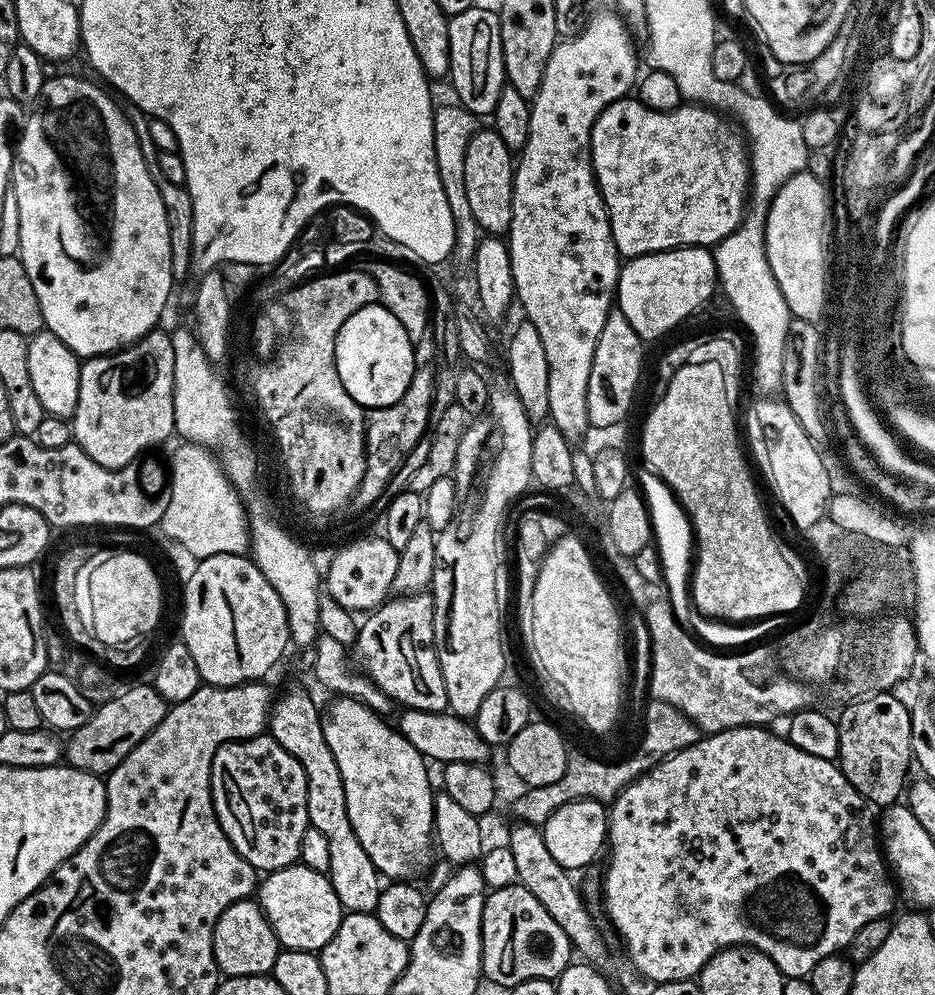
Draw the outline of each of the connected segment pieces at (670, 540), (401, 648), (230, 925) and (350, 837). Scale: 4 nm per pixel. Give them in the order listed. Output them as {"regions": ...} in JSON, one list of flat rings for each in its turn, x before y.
{"regions":[[[645,471,642,495,648,506,648,514,652,517,654,543,660,550,660,561,664,567,664,584,668,593,666,599,672,605,674,614,681,624,691,625,694,617,694,605,690,599,690,565,694,560,694,533,691,523,671,488,656,475,655,472]],[[404,594,394,600,375,609,374,615,363,617,355,643,364,655,363,671,397,705,418,711,444,712,448,708,448,699,434,642,431,595]],[[255,899,239,900,222,910,214,926,214,958,217,968,225,977,263,976,271,973,281,951,278,938]],[[292,688,281,700,279,697,273,703,266,728,282,746,282,750,294,754,302,770,306,770,308,823,324,835,329,844,329,868,326,875,334,886,334,894,338,894,341,909,345,913,375,913,382,889,382,877,374,862,370,862,370,854,362,850,362,842,358,842,358,834,354,834,350,826,344,779,338,770,338,762,334,762,334,754,330,754,330,746,326,746,321,709,320,712,316,709,315,702,302,689]]]}

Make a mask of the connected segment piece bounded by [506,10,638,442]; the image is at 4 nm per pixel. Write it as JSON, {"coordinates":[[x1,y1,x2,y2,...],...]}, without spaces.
{"coordinates":[[615,11,611,12,600,12,596,17,593,18,592,21,589,22,588,25,585,26,584,29,581,30,577,36,572,36,569,40,561,39,559,43,556,45,556,49,550,54,550,62,546,62,546,70,542,74,542,86,536,91,535,96,531,97,530,103,532,106,532,113,530,114,530,134,526,138,526,146,524,148,519,149,518,159,514,164,514,175,512,178,512,221,510,222,510,226,508,227,508,231,506,233,506,243,508,245,508,253,510,254,510,262,512,263,512,283,514,285,514,296,518,301,520,300,520,304,524,307,524,312,526,315,527,323,533,324,534,327,538,330,538,335,542,338,542,347,546,350,546,362,550,365,550,410,548,411,550,422,554,424,558,430,562,432,565,438,569,442,576,442,576,439,579,436,584,436,587,432,590,432,590,425,588,422,588,407,586,406,586,394,588,393,588,387,590,386,590,366,594,362,594,350,598,346,598,338,602,334,602,326,606,326,606,318,608,317,609,312,613,311,614,301,616,300,616,283,618,282,618,278,620,277,620,269,622,267,622,257,619,252,616,251,616,247,614,246,614,238,612,237,612,231,610,230,610,222,608,221,608,211,606,210,606,206,604,205,604,200,600,197,600,188,596,184,596,171,592,169,592,127,594,126,594,122,598,118,598,114,602,114,602,110,606,110,606,106,610,106,616,100,623,100,625,97,629,95,628,92,633,91,634,85,638,80,638,71,636,72,636,48,632,45,634,42,634,36,632,32,629,31,627,23]]}

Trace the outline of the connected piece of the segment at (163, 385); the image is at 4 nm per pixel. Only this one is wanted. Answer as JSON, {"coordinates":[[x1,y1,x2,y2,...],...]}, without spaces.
{"coordinates":[[153,330,134,344,122,348,110,356,93,356,80,365,80,385,78,386,78,406,70,418,75,443,98,466,121,468,133,463,139,452,160,444,168,435,173,435,176,427,174,418,174,346,167,331]]}

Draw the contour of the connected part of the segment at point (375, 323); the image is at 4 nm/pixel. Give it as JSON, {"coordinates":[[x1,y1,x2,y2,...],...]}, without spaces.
{"coordinates":[[377,302,362,306,343,323,337,336,336,360,338,375,354,402,365,410,382,409,406,394,414,374,416,349,402,322]]}

